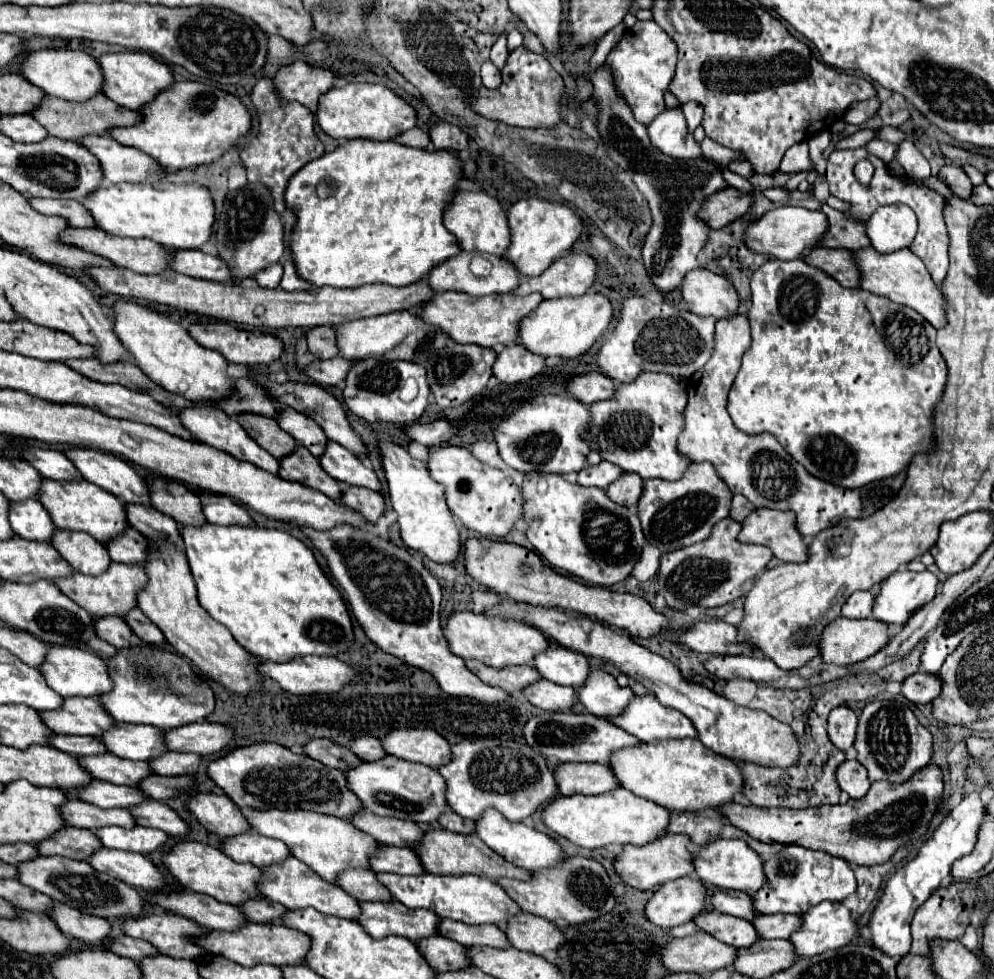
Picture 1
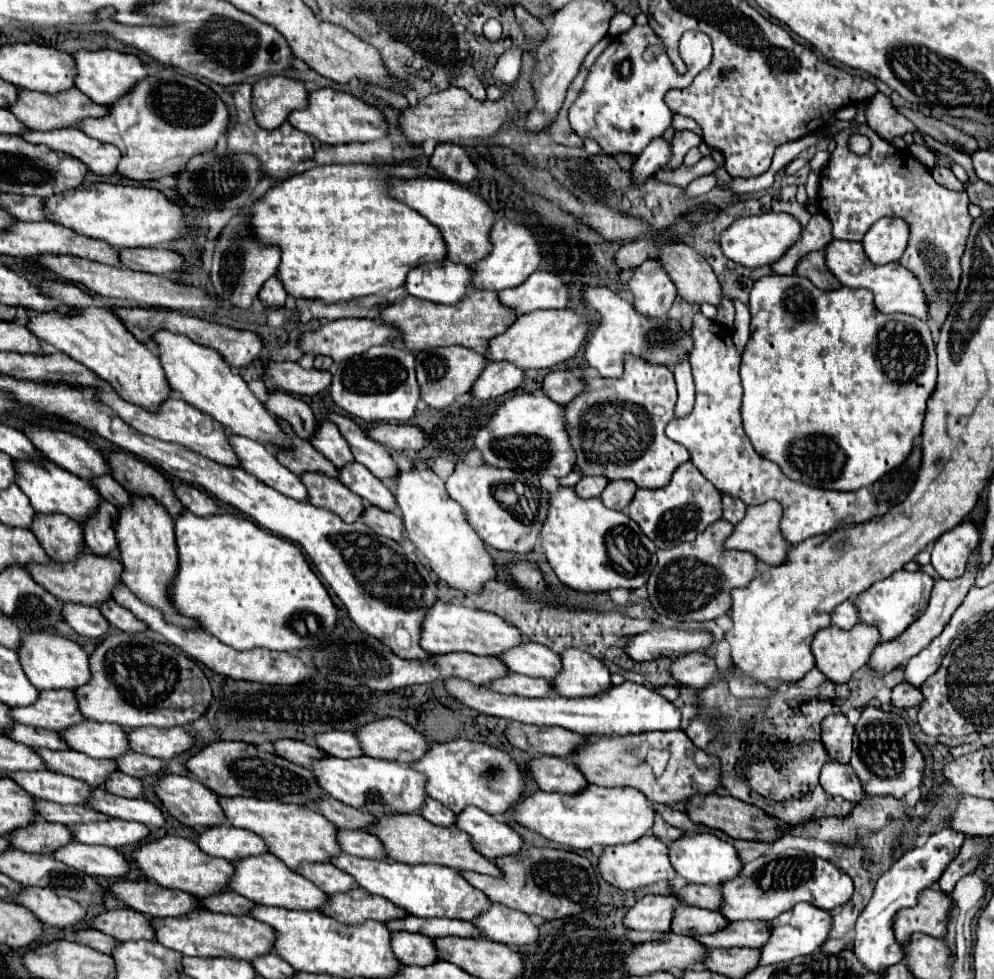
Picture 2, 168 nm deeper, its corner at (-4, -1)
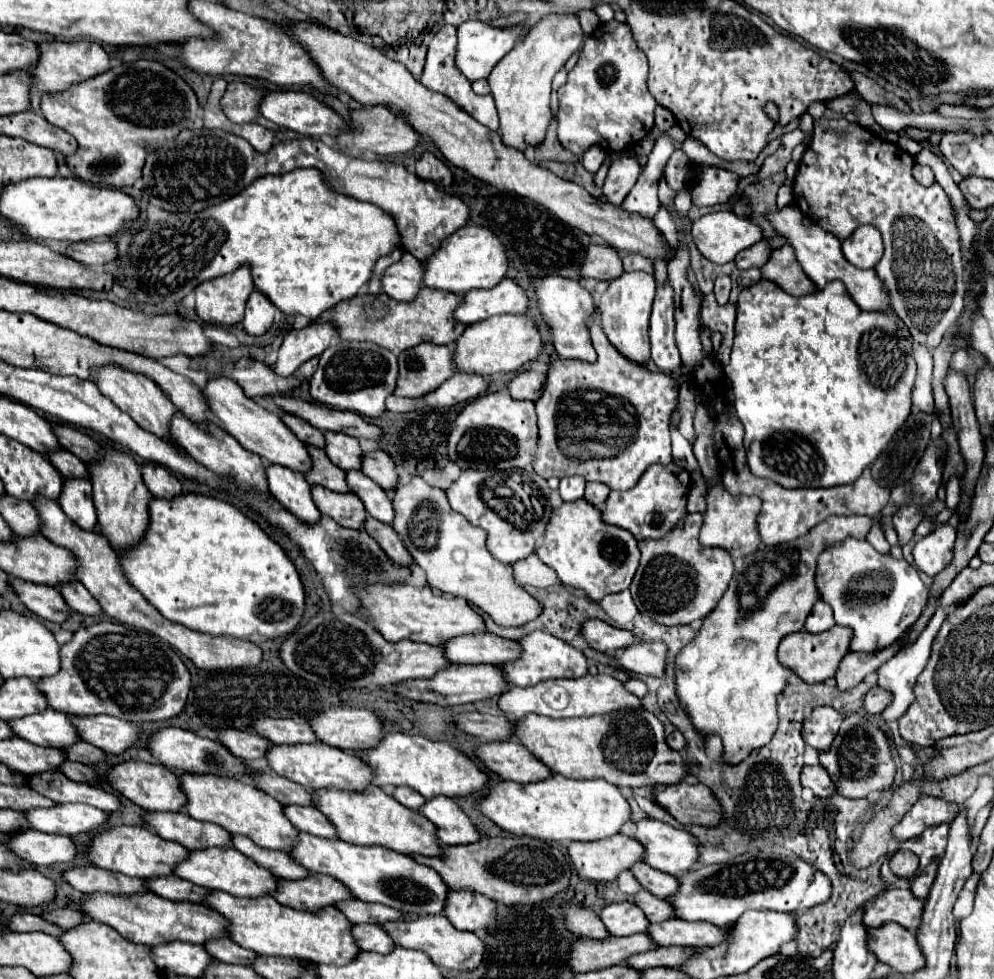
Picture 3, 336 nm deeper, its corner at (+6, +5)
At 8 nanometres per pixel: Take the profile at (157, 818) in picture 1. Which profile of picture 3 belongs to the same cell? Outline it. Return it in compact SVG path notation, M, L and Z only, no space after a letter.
M61 772L57 774L33 774L29 776L29 788L37 790L45 798L65 804L65 802L83 802L89 806L95 806L103 812L115 812L121 808L121 802L115 794L105 792L103 788L85 784L85 782L73 782Z

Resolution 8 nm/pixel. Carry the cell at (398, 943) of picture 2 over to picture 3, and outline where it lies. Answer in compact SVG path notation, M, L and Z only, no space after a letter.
M353 924L351 934L361 950L387 954L395 948L395 944L391 942L391 936L379 924Z

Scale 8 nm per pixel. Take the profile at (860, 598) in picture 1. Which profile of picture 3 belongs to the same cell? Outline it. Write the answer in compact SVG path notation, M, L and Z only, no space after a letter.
M815 602L809 618L805 620L805 626L803 630L805 632L811 632L811 634L819 634L819 632L825 632L829 628L833 628L833 610L825 604L825 602Z

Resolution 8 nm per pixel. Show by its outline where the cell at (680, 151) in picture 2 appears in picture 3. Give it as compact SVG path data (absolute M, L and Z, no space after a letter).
M663 134L653 152L649 154L649 162L645 166L645 170L641 172L637 184L633 186L633 190L625 196L621 208L627 212L635 212L641 214L643 218L653 218L655 212L659 210L659 200L657 200L657 184L663 176L663 168L669 160L673 152L673 144L671 140Z

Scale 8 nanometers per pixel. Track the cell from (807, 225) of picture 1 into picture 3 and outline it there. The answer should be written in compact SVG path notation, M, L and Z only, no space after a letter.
M711 212L693 222L691 228L697 250L715 264L731 262L741 250L761 240L761 230L755 222L735 216L733 212Z

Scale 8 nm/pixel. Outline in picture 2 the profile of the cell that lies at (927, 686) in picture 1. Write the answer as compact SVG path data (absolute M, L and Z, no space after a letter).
M901 682L893 688L891 702L897 708L911 708L911 706L919 706L923 702L923 694L919 688L911 688L911 684Z

